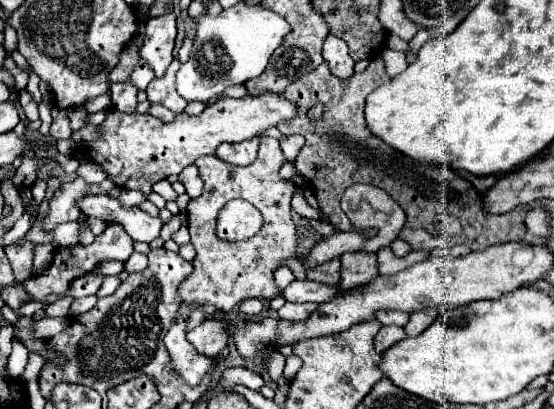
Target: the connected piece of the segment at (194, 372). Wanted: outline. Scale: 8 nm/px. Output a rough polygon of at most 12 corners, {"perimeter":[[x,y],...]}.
{"perimeter":[[180,304],[166,348],[180,376],[196,386],[212,360],[186,340],[186,318],[198,304]]}

